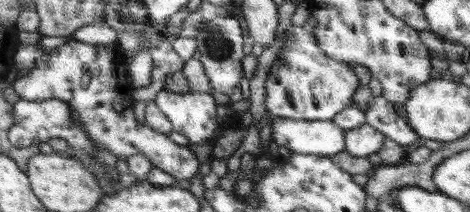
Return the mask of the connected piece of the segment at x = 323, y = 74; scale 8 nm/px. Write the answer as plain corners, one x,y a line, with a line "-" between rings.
291,26
289,29
287,29
284,32
283,45
285,45
285,48
281,46
281,50
276,57
277,60
271,67
265,82
265,106
266,110
270,112
271,116
293,120
331,121
335,115
339,114
339,112
345,111
347,107
350,107
352,104
354,104
353,95
355,94
355,91
357,91
357,87
361,86
357,76
351,70
351,65
354,65
355,63
344,64
332,60
331,56
327,56
327,54
323,52
321,48
319,48
319,42
315,40
315,34
303,29
303,27

